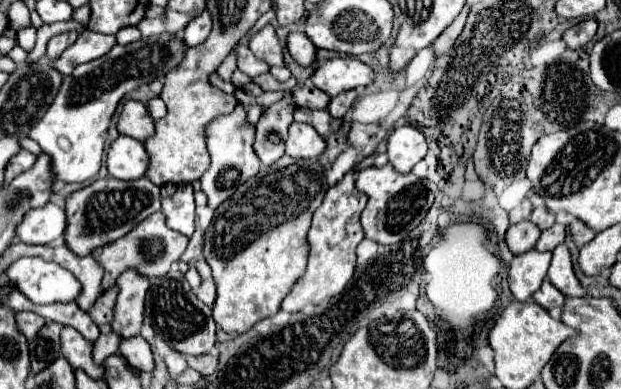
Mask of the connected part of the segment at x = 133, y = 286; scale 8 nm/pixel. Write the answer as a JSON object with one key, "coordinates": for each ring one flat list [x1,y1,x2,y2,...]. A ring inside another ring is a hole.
{"coordinates":[[126,269,118,279,116,285,120,287,116,313,112,321,112,329,124,337,136,337,142,329,142,309,144,309,144,295,150,287,150,279,136,269]]}

